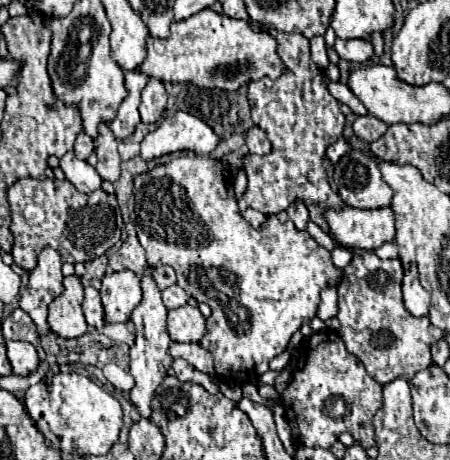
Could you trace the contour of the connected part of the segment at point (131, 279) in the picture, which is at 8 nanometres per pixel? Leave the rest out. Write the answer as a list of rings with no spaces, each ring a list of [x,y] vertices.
[[[130,270],[106,274],[100,296],[106,322],[128,322],[132,310],[140,304],[142,298],[140,278]]]

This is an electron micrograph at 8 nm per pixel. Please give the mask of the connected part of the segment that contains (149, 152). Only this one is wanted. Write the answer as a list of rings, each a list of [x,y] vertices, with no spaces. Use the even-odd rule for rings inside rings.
[[[176,112],[174,116],[166,116],[154,132],[144,136],[140,144],[140,158],[154,160],[180,150],[192,150],[208,156],[216,148],[218,140],[220,138],[206,122],[188,112]]]

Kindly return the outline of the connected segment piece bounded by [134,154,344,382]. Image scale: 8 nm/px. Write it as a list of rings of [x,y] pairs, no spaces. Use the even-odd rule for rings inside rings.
[[[186,154],[186,156],[180,156],[180,158],[174,158],[172,162],[168,164],[162,164],[146,174],[140,174],[136,176],[134,180],[134,198],[136,198],[136,206],[134,206],[134,212],[136,212],[136,232],[138,232],[138,240],[140,244],[144,246],[146,250],[146,260],[152,268],[158,268],[158,266],[164,266],[164,264],[170,264],[176,274],[178,274],[178,284],[192,296],[196,298],[198,302],[206,302],[210,308],[212,308],[212,316],[208,318],[208,324],[206,324],[206,334],[204,338],[200,340],[200,344],[212,352],[214,356],[214,366],[216,366],[216,374],[220,380],[224,382],[244,382],[248,378],[254,378],[254,376],[246,376],[246,374],[256,374],[256,360],[272,360],[274,356],[278,356],[280,352],[286,350],[290,338],[294,332],[300,330],[302,324],[308,324],[316,312],[318,312],[318,304],[320,304],[320,292],[328,286],[338,286],[340,280],[344,278],[344,272],[340,268],[336,268],[332,264],[332,258],[330,258],[330,252],[320,246],[308,232],[304,230],[296,230],[296,226],[292,222],[280,222],[276,216],[266,216],[266,222],[260,226],[260,228],[252,228],[240,214],[238,210],[238,202],[236,202],[236,196],[234,196],[234,178],[230,174],[228,168],[224,168],[224,164],[220,160],[212,160],[212,158],[202,158],[202,156],[196,156],[196,154]]]

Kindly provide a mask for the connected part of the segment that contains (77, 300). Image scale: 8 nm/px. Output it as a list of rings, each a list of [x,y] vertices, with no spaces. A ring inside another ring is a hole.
[[[78,276],[64,278],[64,292],[48,304],[48,326],[62,338],[78,338],[86,332],[88,324],[82,312],[84,286]]]

